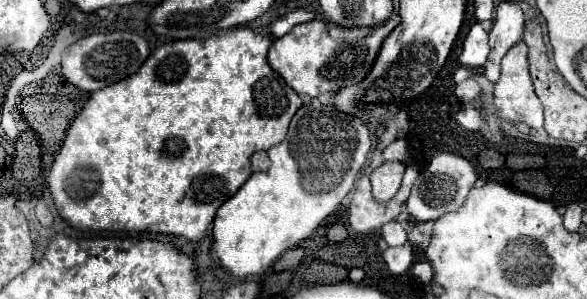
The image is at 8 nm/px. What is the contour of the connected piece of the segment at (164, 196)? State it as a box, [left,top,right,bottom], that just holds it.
[48,29,302,241]

